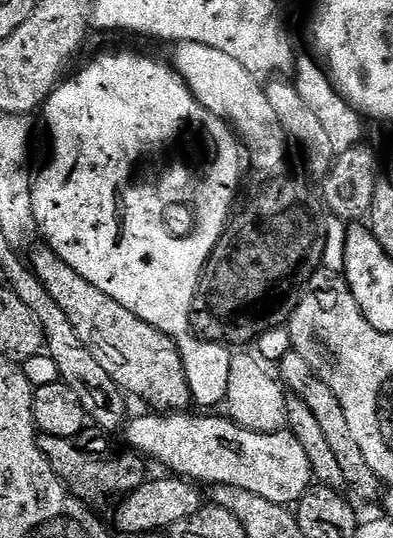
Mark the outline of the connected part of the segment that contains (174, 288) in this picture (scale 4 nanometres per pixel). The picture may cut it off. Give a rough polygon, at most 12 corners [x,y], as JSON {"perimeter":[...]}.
{"perimeter":[[169,64],[50,92],[37,232],[169,333],[197,407],[233,350],[188,329],[244,153]]}

